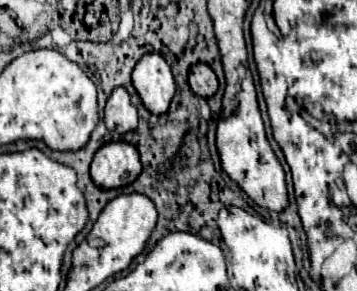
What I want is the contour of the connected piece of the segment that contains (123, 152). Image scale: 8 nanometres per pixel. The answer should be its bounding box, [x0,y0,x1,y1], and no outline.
[92,141,142,189]

